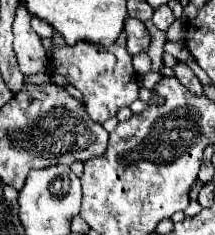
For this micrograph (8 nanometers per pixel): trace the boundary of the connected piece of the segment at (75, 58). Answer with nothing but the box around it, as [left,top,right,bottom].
[49,32,139,124]

